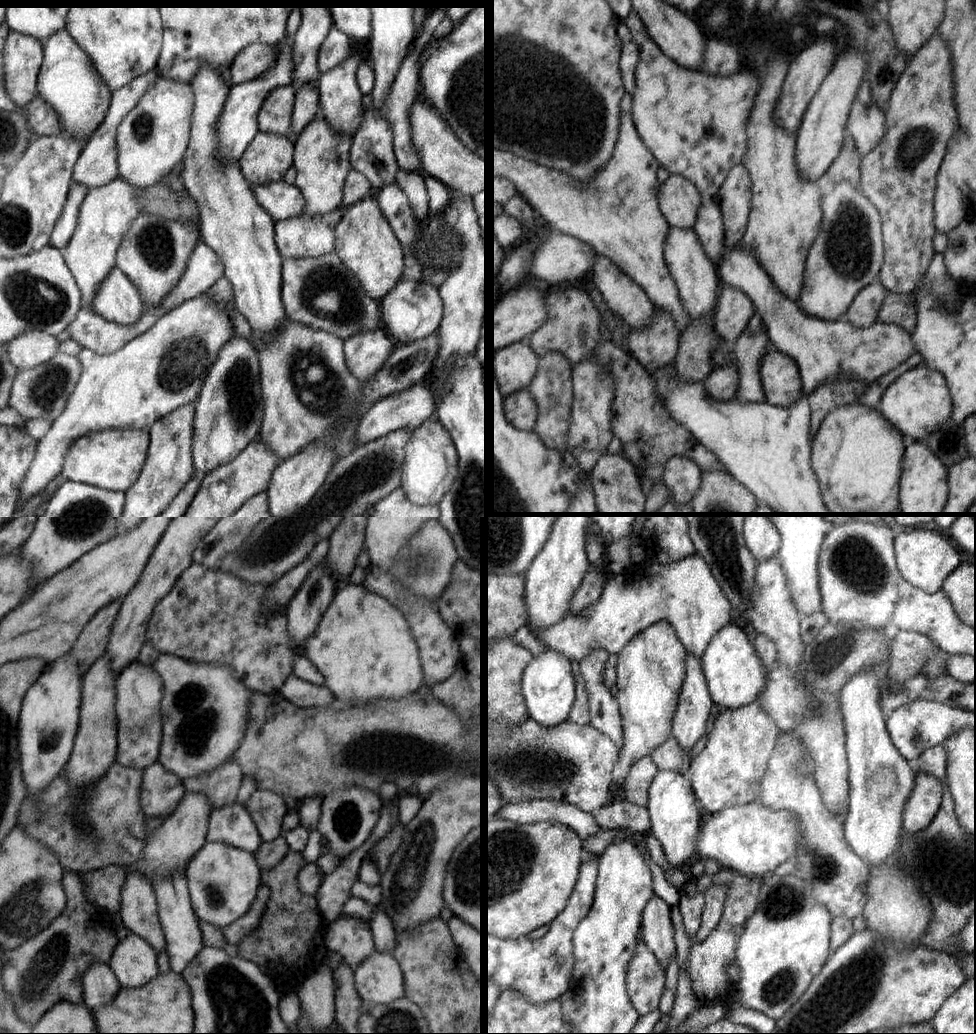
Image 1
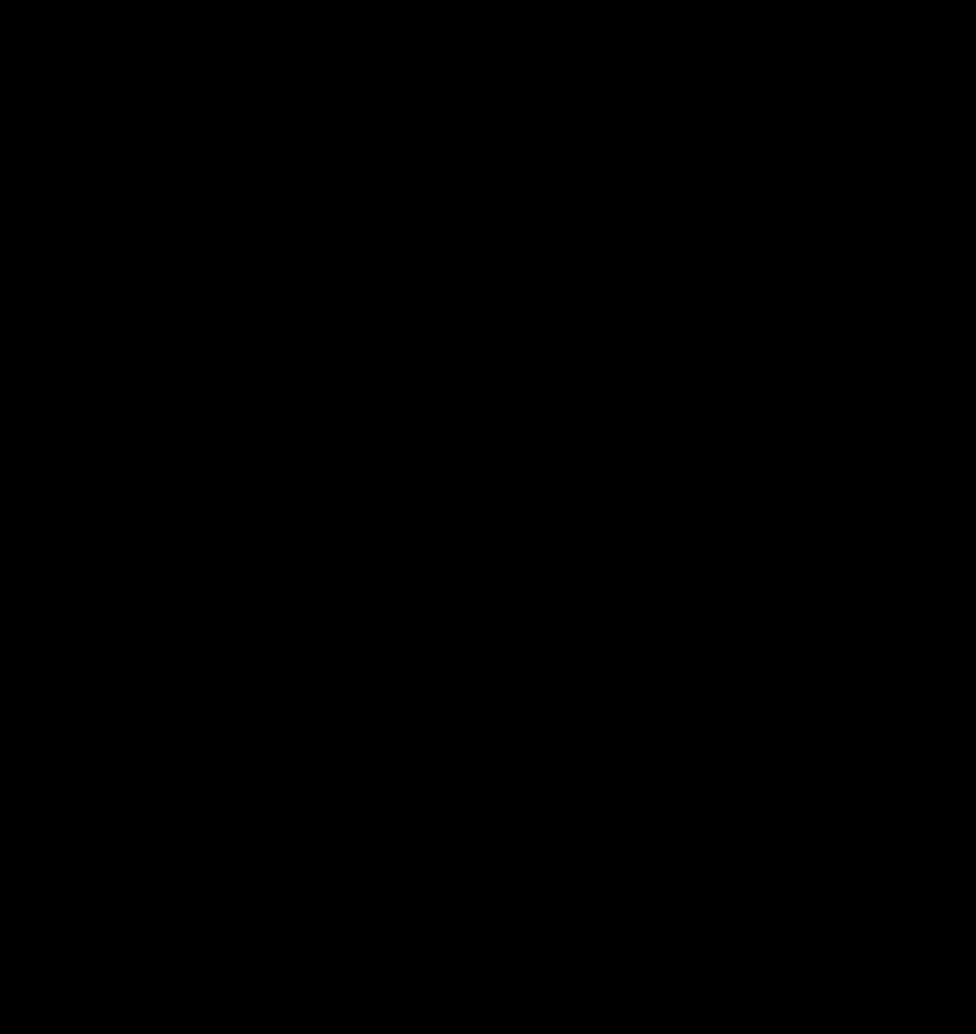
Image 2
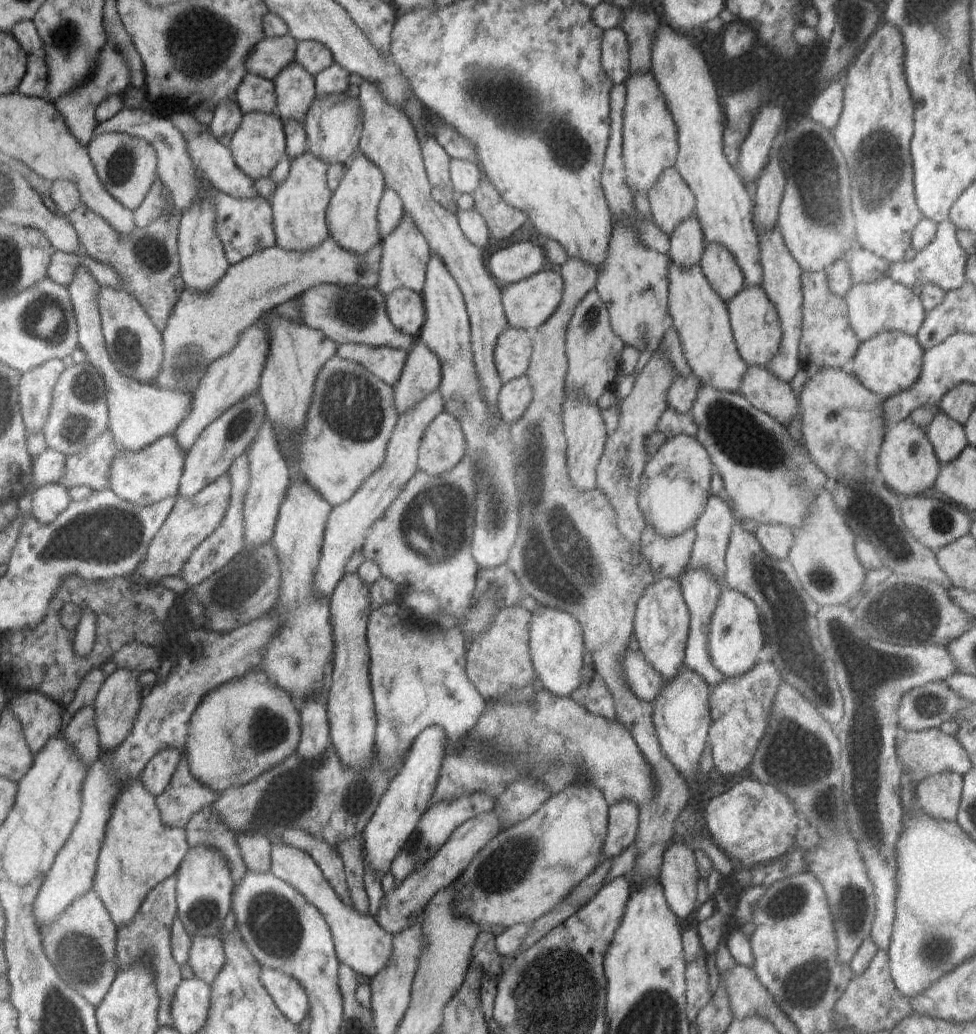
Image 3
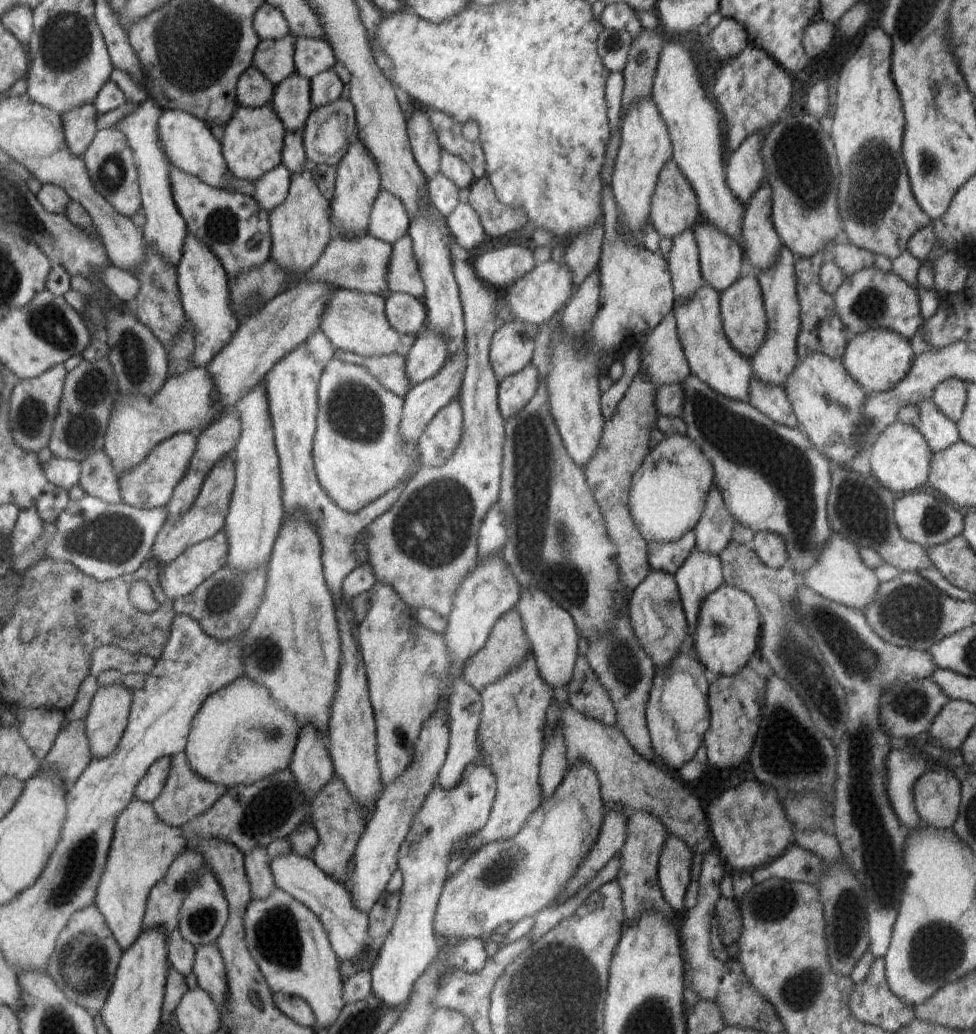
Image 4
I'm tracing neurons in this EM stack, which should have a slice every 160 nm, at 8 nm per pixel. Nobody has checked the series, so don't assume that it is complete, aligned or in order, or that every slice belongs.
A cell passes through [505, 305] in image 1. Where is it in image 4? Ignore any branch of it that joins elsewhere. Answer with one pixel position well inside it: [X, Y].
[536, 300]

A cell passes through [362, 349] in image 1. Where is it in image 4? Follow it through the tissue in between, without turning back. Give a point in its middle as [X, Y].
[391, 372]

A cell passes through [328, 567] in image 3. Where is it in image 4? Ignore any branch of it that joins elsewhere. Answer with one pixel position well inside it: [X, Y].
[423, 404]

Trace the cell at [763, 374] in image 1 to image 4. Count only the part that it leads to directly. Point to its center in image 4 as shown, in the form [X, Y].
[742, 310]

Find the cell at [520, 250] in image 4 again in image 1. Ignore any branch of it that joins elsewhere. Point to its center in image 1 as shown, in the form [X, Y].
[559, 259]

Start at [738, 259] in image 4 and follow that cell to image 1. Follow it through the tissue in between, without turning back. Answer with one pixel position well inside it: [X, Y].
[734, 309]

